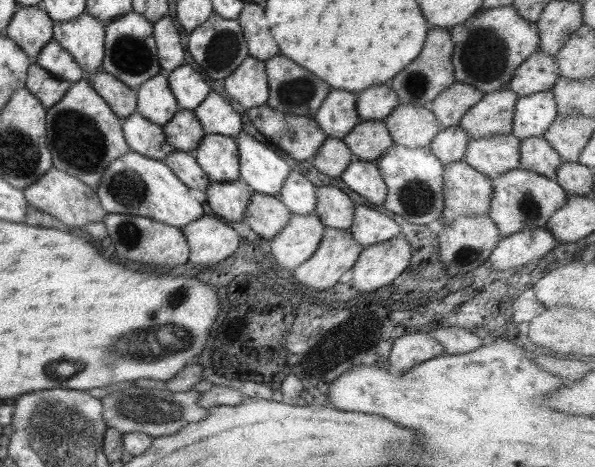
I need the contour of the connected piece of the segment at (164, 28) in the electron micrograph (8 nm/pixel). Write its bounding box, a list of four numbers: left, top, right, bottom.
[153,16,184,73]

